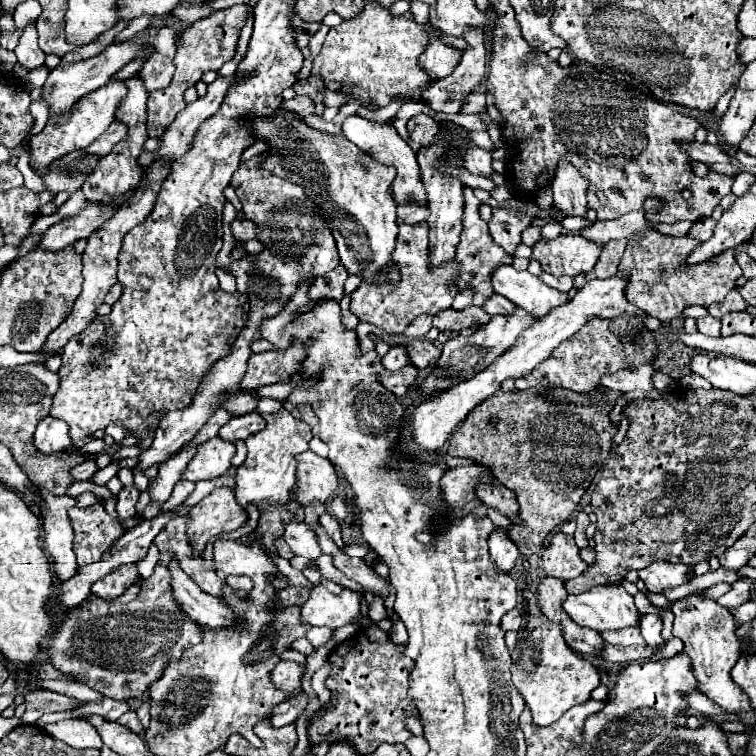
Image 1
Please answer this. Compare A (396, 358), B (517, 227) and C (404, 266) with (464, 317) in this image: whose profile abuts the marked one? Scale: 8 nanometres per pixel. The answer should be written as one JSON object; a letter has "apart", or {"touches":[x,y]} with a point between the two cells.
{"A":"apart","B":"apart","C":{"touches":[442,309]}}

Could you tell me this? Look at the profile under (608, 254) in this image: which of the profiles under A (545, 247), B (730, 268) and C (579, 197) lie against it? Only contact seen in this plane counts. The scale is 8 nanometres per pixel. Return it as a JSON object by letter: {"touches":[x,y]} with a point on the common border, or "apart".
{"A":{"touches":[597,260]},"B":{"touches":[625,248]},"C":"apart"}

